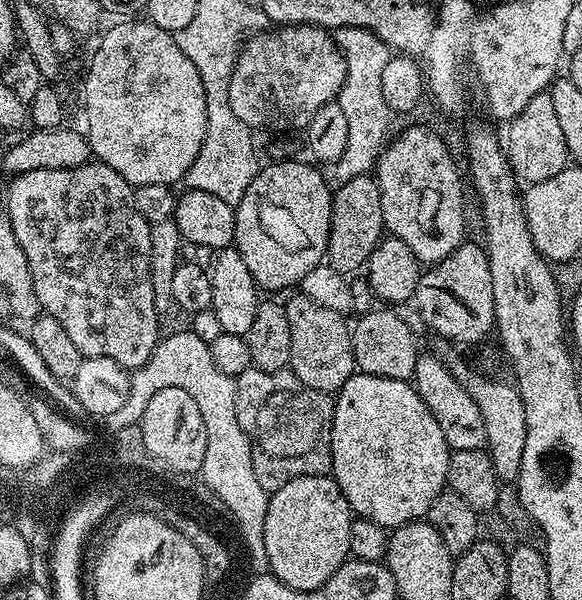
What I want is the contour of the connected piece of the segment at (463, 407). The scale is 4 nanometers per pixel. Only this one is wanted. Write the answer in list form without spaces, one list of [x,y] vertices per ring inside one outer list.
[[[424,352],[417,357],[416,367],[412,373],[418,396],[430,408],[430,412],[440,419],[440,427],[448,441],[449,451],[453,450],[482,450],[487,447],[486,428],[480,415],[478,404],[473,397],[454,380],[451,370],[442,359]]]

